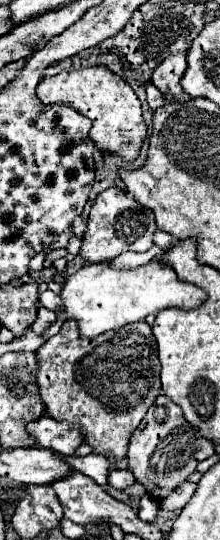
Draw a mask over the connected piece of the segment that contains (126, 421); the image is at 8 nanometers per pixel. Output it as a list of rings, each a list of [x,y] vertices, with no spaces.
[[[64,321],[62,329],[50,337],[38,351],[38,371],[36,371],[36,385],[38,393],[56,421],[68,425],[80,425],[84,441],[94,449],[94,455],[102,455],[108,459],[108,471],[116,469],[116,463],[126,457],[126,445],[134,429],[140,425],[142,417],[146,415],[148,407],[156,401],[160,393],[160,361],[156,339],[148,323],[138,321],[134,325],[124,325],[122,329],[106,331],[94,339],[78,337],[76,329],[72,329],[76,321]]]

